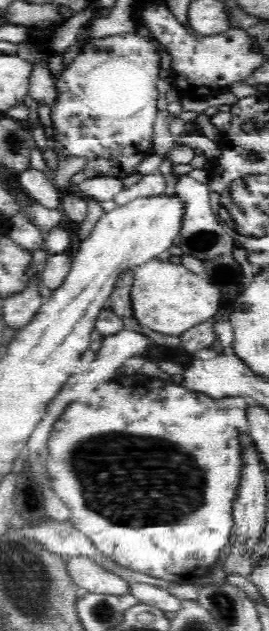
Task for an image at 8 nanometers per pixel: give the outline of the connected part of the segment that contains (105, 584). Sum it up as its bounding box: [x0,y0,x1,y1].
[65,557,129,596]

